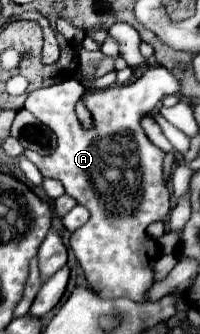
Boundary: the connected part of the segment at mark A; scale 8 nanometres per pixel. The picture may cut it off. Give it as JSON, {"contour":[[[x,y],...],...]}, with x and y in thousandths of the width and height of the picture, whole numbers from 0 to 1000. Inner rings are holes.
{"contour":[[[745,201],[725,225],[665,249],[445,272],[415,302],[475,368],[455,392],[415,392],[385,362],[385,278],[405,290],[425,272],[405,272],[405,254],[375,237],[335,237],[135,284],[125,326],[265,386],[285,446],[235,470],[185,464],[175,452],[125,452],[125,464],[185,494],[215,530],[295,536],[325,578],[455,632],[445,668],[355,704],[345,734],[385,763],[465,877],[505,895],[635,889],[675,907],[725,907],[735,871],[765,853],[765,787],[795,769],[795,740],[735,710],[725,686],[775,662],[835,656],[855,602],[835,560],[805,542],[825,458],[725,410],[695,356],[755,338],[815,293],[895,278],[895,243],[825,201]]]}

